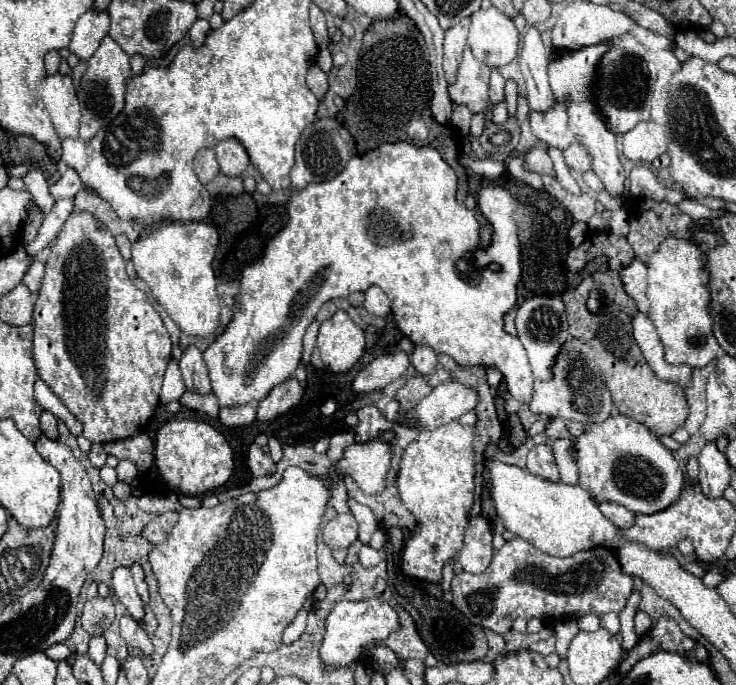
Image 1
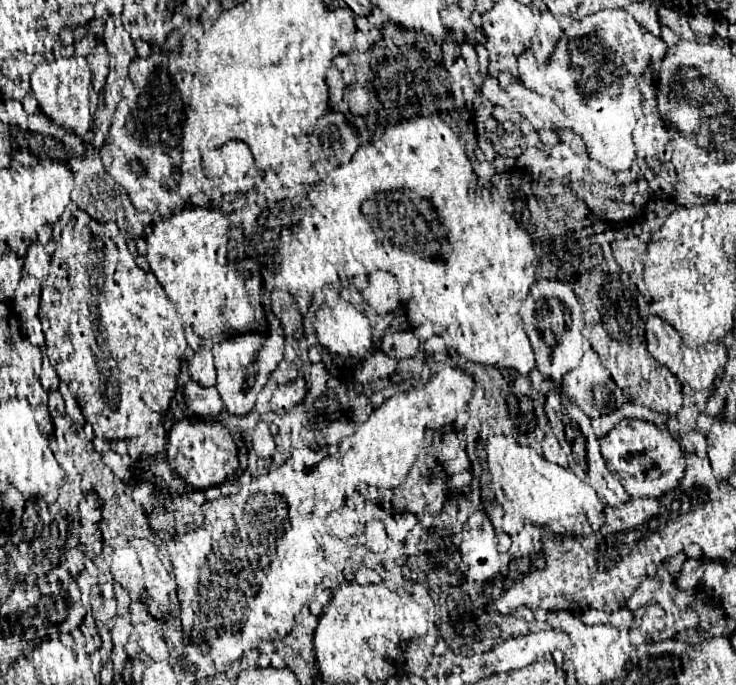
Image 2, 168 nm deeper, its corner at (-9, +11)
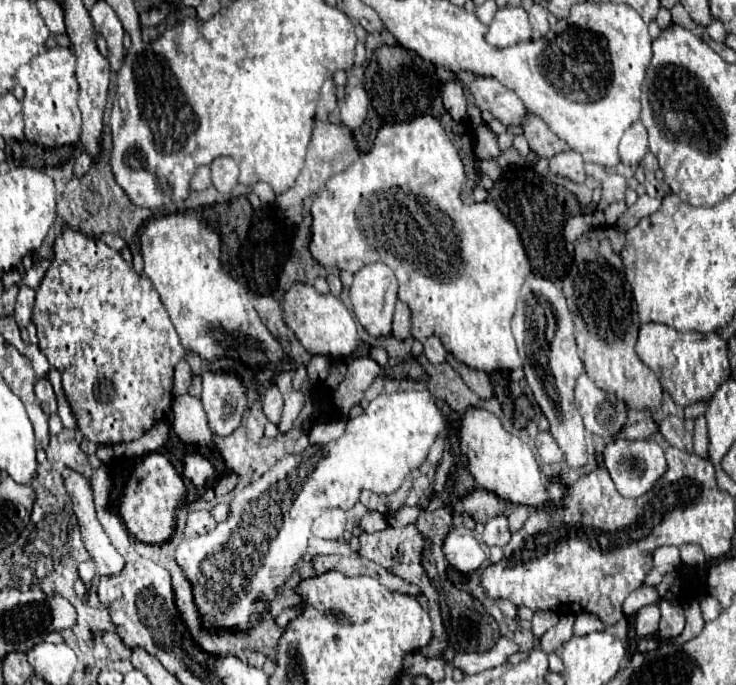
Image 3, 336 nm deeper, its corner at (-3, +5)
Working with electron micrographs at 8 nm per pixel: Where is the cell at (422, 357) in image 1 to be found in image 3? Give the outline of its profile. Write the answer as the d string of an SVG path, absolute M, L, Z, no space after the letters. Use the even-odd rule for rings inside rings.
M428 337L428 339L426 339L426 343L424 343L424 355L426 355L428 361L434 363L434 365L444 363L446 351L444 351L444 347L442 347L442 343L440 343L438 337Z

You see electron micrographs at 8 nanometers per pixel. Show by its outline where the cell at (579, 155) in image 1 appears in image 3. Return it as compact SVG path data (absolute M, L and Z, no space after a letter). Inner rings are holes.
M532 113L526 117L522 129L524 129L524 137L528 139L530 149L532 149L534 153L542 153L542 155L546 155L546 157L552 157L554 153L560 153L560 151L568 151L568 149L570 149L562 139L558 139L558 137L546 127L546 123L544 123L540 117L536 117L536 115L532 115Z

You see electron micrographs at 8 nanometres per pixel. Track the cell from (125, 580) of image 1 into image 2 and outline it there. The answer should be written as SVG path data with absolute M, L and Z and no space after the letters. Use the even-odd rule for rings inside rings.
M114 547L112 549L112 563L110 563L110 575L114 581L124 587L132 601L136 601L144 587L144 573L136 557L134 547Z

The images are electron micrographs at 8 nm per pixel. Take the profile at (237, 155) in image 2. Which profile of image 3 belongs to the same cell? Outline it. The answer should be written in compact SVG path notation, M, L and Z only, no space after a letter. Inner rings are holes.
M218 157L210 163L212 183L220 193L230 193L238 185L238 163L230 157Z

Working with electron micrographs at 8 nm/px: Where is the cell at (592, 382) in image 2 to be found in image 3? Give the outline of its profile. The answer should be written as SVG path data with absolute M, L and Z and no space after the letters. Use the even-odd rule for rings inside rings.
M586 373L576 381L576 405L584 419L584 427L602 437L614 437L624 425L624 405L612 403L608 393L596 387Z

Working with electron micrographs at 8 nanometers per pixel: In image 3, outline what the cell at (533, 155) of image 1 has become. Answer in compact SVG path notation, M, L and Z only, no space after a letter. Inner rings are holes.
M566 151L566 153L554 155L550 159L550 171L560 177L566 177L574 183L584 183L584 179L586 179L582 155L576 151Z

